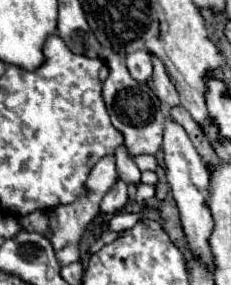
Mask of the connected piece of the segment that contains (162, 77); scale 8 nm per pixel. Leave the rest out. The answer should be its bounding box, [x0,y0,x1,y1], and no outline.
[151,55,179,107]

